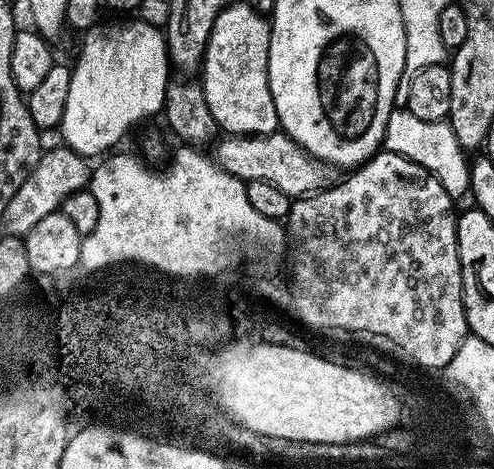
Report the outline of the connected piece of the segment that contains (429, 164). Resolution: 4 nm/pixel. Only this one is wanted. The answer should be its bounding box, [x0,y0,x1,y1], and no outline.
[383,109,470,201]

